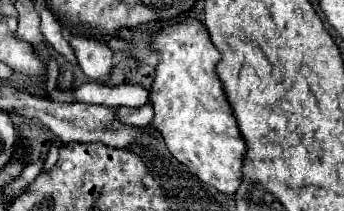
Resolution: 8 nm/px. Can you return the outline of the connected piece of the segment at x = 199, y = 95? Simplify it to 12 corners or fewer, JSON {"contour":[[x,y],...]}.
{"contour":[[198,21],[152,37],[170,153],[234,195],[246,143]]}

